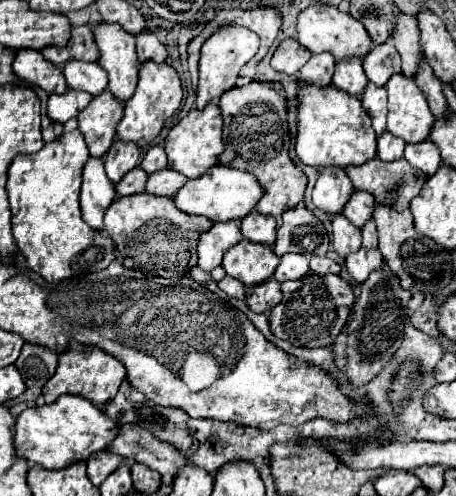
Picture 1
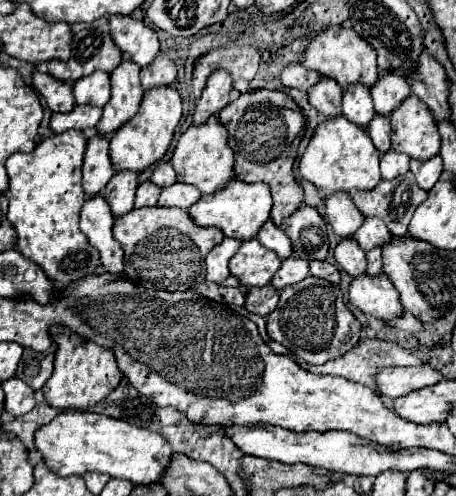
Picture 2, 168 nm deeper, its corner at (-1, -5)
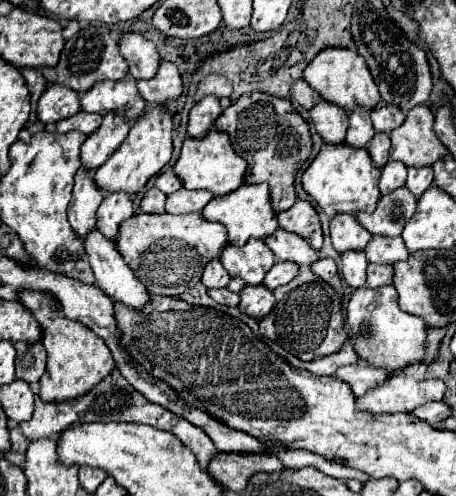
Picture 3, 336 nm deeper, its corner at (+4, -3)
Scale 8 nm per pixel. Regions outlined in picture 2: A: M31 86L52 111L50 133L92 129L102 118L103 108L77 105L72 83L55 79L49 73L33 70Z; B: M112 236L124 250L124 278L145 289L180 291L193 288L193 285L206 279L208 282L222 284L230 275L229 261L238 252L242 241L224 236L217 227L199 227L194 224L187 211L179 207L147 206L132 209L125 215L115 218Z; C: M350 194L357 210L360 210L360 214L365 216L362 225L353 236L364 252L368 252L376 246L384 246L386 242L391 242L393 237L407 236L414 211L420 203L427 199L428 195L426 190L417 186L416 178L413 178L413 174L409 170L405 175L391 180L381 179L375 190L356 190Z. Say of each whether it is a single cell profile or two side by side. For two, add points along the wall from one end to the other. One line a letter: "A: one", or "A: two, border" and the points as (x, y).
A: two, border (76, 104), (71, 110), (52, 112)
B: two, border (225, 236), (205, 256), (205, 278)
C: two, border (365, 217), (378, 217), (393, 236)

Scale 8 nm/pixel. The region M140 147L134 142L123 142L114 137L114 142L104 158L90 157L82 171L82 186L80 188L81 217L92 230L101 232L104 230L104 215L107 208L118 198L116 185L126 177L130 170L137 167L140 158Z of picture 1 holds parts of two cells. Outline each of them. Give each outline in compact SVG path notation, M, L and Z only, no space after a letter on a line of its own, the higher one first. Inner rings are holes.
M114 137L109 151L104 155L104 170L112 185L120 184L130 170L137 167L140 158L140 147L134 142L123 142Z
M90 157L82 171L80 188L81 217L92 230L104 230L107 208L118 198L116 185L108 181L104 170L104 158Z

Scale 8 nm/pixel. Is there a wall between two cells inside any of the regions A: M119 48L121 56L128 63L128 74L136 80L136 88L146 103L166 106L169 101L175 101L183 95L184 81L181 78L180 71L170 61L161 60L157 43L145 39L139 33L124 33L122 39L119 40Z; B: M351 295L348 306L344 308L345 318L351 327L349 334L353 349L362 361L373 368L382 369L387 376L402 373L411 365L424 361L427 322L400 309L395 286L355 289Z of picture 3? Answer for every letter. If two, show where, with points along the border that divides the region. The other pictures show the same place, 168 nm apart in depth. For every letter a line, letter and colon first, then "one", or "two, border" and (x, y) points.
A: two, border (162, 61), (153, 76), (136, 81)
B: one

